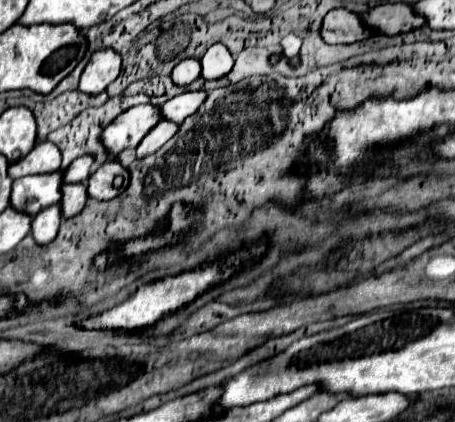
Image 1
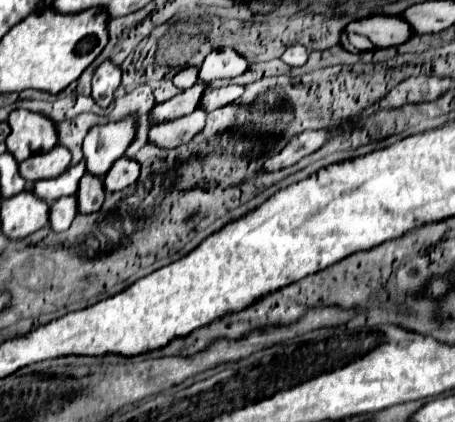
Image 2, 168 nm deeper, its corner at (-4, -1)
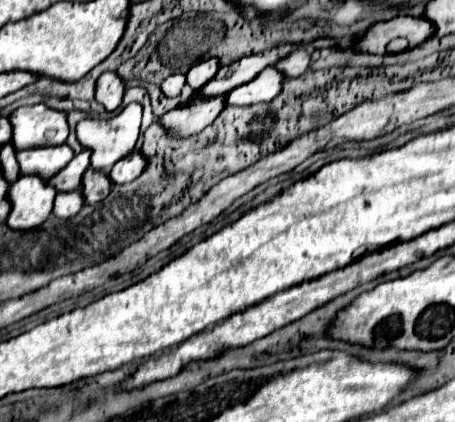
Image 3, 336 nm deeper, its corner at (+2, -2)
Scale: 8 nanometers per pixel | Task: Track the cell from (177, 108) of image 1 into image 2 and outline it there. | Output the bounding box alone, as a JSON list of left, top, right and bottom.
[200,85,244,111]

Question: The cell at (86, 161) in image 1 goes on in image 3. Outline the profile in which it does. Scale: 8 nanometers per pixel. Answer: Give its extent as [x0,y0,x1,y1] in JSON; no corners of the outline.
[76,102,142,172]

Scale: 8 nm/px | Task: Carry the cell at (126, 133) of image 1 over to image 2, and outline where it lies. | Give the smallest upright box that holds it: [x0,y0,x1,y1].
[150,81,208,121]

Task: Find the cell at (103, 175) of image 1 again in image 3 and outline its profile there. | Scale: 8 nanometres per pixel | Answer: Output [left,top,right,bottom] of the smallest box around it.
[110,152,146,184]

